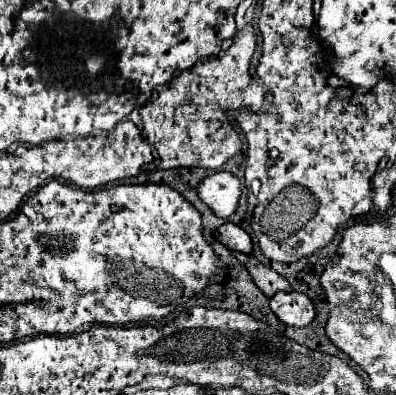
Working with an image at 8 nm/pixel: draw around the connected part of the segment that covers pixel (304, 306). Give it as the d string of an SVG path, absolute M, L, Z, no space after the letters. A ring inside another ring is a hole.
M278 292L270 298L270 308L280 322L302 328L314 318L314 304L300 292Z

